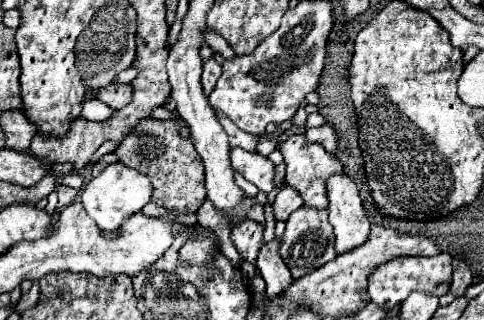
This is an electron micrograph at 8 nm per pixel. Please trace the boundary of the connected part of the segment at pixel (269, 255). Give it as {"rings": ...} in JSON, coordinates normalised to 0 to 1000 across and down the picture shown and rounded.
{"rings":[[[560,750],[556,763],[539,769],[535,800],[531,800],[531,838],[539,844],[539,863],[552,881],[552,931],[556,938],[572,931],[576,919],[589,913],[589,900],[597,888],[605,888],[597,838],[589,831],[581,800],[572,794],[576,763],[581,763],[576,750]]]}

